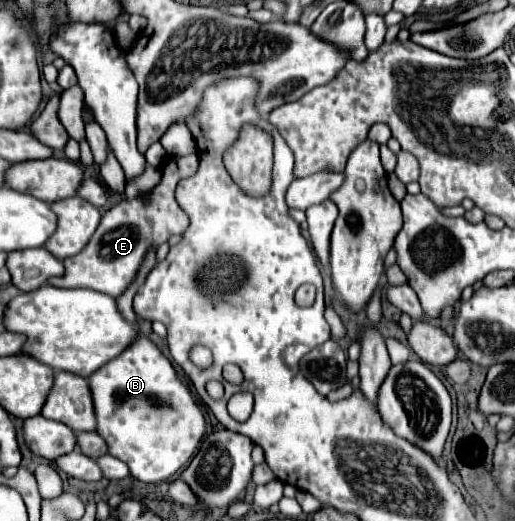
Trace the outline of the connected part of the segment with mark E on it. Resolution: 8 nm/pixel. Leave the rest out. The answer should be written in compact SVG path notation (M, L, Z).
M196 154L166 160L162 168L162 182L154 190L150 190L150 202L144 204L140 198L134 198L132 202L122 200L118 206L104 212L100 226L96 228L84 250L80 250L80 254L72 258L64 258L64 274L48 278L48 284L56 288L90 288L118 298L132 282L132 276L140 268L148 248L152 244L160 246L162 242L182 234L188 228L188 214L178 206L174 190L182 178L196 174L196 168Z

